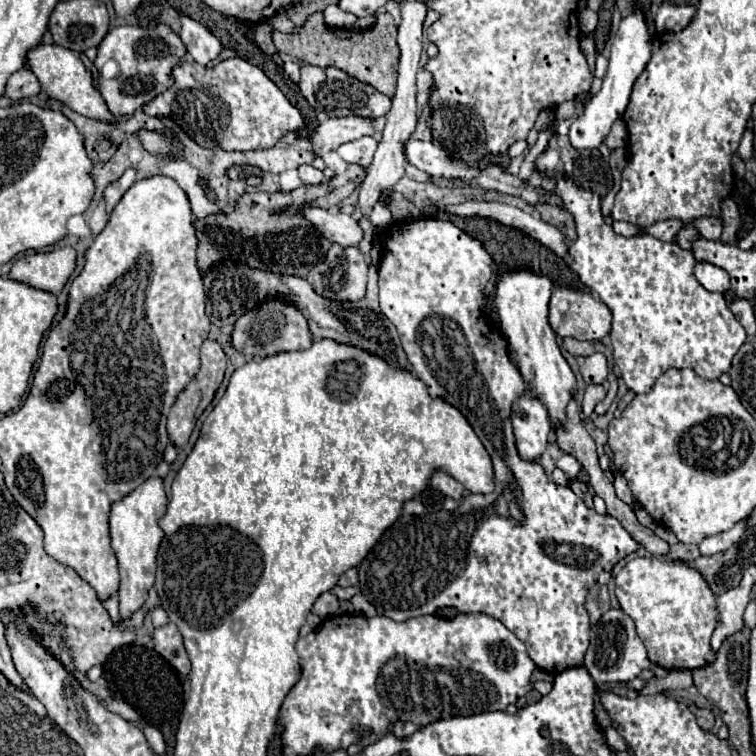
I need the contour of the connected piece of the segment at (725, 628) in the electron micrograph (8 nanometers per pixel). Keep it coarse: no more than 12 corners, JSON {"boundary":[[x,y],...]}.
{"boundary":[[755,575],[717,599],[717,627],[711,637],[715,653],[727,635],[743,627]]}

